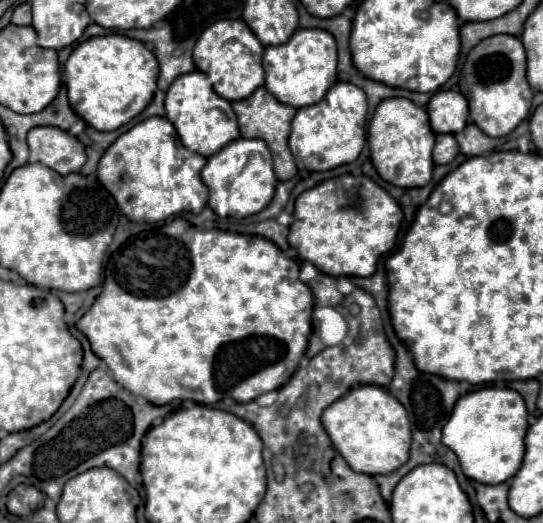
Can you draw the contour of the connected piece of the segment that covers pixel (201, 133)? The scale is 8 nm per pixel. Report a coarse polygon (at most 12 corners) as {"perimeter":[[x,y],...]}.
{"perimeter":[[203,72],[175,78],[167,120],[181,142],[211,156],[239,138],[231,102]]}

